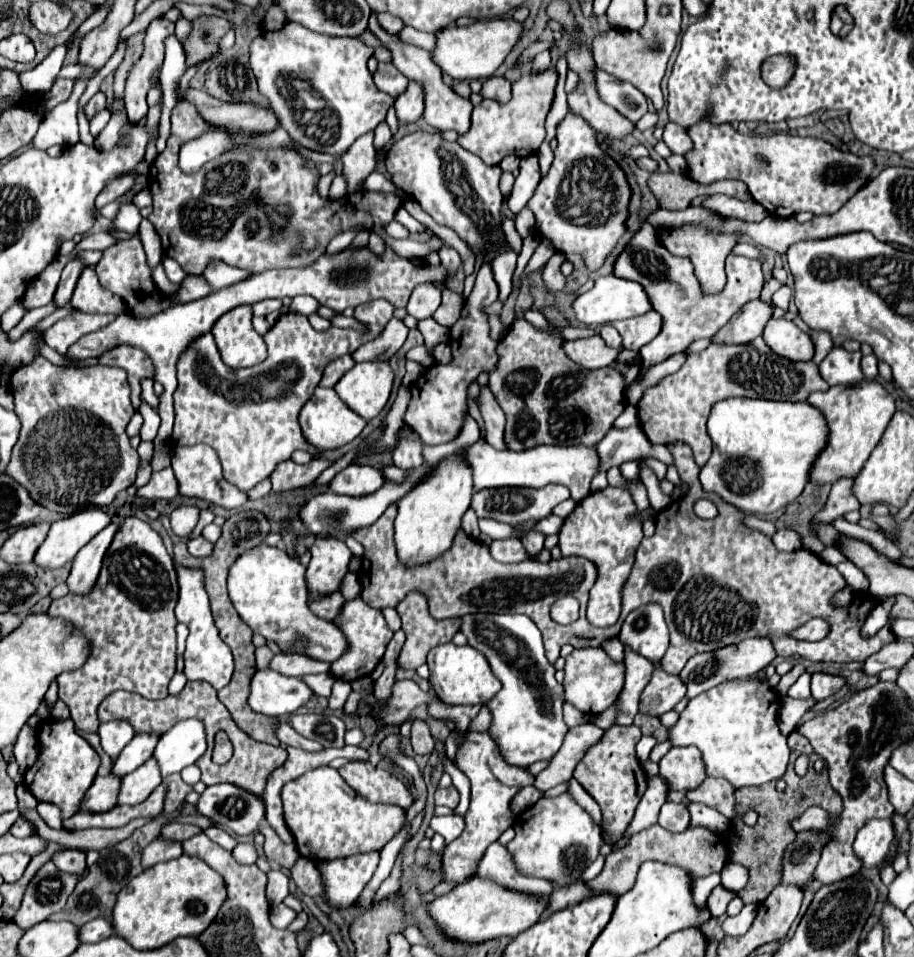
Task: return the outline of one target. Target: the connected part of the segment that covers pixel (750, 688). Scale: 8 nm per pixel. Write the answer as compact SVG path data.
M765 670L753 676L721 682L719 686L689 700L675 726L667 728L671 746L697 746L707 776L725 778L735 788L761 786L785 774L789 762L787 736L781 734L777 716L781 696L769 686Z

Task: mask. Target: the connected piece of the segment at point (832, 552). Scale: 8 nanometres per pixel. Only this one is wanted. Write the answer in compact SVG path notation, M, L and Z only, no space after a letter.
M825 548L825 550L819 554L819 558L821 558L823 562L827 562L827 564L839 564L839 562L845 560L845 556L843 556L841 552L837 552L837 548Z

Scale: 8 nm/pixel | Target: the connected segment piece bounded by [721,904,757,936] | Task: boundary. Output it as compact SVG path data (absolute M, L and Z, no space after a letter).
M747 904L747 906L743 906L743 910L737 916L733 916L733 918L729 916L721 924L721 928L729 936L741 936L741 934L745 934L749 930L749 926L751 926L755 916L757 916L757 906L755 904Z

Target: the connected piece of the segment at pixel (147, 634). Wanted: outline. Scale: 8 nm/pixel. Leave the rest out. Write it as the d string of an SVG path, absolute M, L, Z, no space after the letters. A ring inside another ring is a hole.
M127 516L123 518L105 558L103 568L93 592L81 604L81 596L67 594L59 600L53 600L49 606L49 616L63 618L75 630L85 634L89 640L89 656L85 664L77 670L59 674L59 698L69 706L71 718L75 726L83 732L97 732L97 706L105 696L115 690L129 690L137 692L143 698L159 700L167 696L169 680L175 674L175 626L177 618L173 614L179 598L179 584L177 584L177 570L173 558L167 554L159 534L141 518Z

